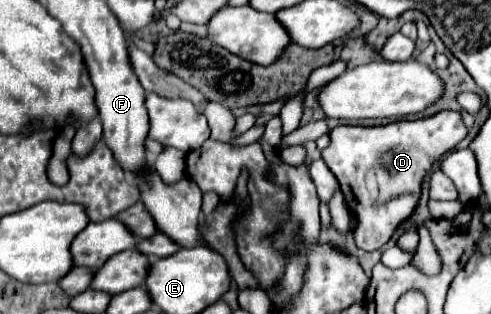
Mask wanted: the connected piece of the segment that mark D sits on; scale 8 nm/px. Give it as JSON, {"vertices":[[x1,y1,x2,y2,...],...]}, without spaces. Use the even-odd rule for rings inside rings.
{"vertices":[[440,110,428,118,400,120,400,122,390,122,384,126,372,126,372,128,368,128,368,126,336,126,330,132,332,142,328,148,322,150,322,158,328,164,328,168,332,170,332,174,338,178,350,212,354,212,358,218,358,224,354,230,358,248,372,252,390,240,396,226,402,220,406,220,412,214,412,210,416,208,416,202,420,198,422,178,428,176,432,162,438,160,448,150,452,150,466,134,468,134,468,128,464,126,460,114,454,110]]}

